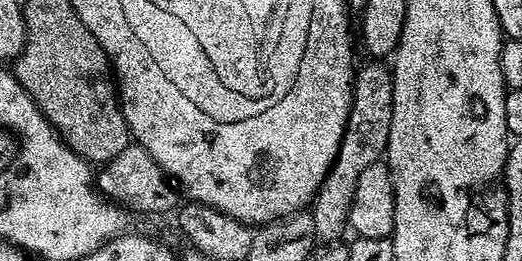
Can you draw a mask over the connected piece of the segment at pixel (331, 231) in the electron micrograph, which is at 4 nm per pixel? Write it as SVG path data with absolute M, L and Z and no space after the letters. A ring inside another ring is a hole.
M367 61L356 70L351 84L351 108L341 137L337 157L331 162L329 173L313 199L310 208L315 222L315 233L320 240L335 241L344 230L348 230L349 209L353 205L353 195L357 193L357 181L369 165L384 158L389 141L389 125L393 125L393 81L392 68L379 61ZM387 66L387 67L383 67Z

